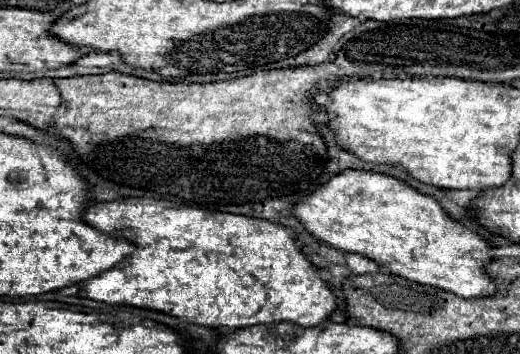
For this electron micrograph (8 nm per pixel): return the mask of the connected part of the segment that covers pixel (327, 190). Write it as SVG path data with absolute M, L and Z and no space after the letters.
M361 170L339 172L299 200L291 214L313 238L337 250L367 256L393 276L437 286L463 298L495 292L495 284L483 268L491 260L487 254L491 246L477 232L453 222L433 198L397 178Z

